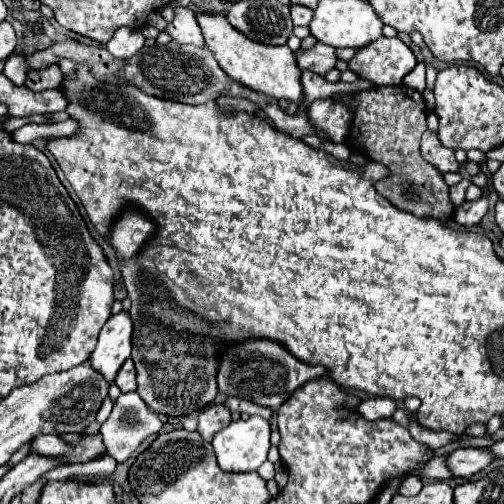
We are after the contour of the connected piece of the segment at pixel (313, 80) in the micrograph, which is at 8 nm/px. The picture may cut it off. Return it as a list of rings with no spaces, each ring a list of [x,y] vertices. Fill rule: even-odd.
[[[304,70],[304,72],[302,72],[302,86],[304,86],[306,104],[310,104],[312,100],[326,98],[326,96],[332,96],[332,94],[336,94],[336,92],[355,92],[370,89],[375,85],[364,79],[358,79],[353,83],[332,83],[328,82],[324,76],[312,72],[312,70]]]

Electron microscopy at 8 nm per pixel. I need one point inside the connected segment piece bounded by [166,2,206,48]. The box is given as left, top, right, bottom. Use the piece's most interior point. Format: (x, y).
(184, 29)

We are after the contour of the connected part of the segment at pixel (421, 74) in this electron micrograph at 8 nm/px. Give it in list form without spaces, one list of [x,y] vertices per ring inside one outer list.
[[[418,62],[416,68],[404,76],[402,84],[408,88],[414,88],[418,92],[424,92],[424,88],[426,88],[426,64]]]

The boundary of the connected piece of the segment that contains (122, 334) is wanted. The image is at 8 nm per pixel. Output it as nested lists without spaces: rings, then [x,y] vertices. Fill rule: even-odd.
[[[124,310],[120,314],[110,316],[110,320],[106,322],[98,336],[96,350],[90,354],[90,362],[94,364],[94,368],[98,368],[98,372],[102,372],[112,382],[124,360],[130,358],[132,332],[134,322],[130,312]]]

